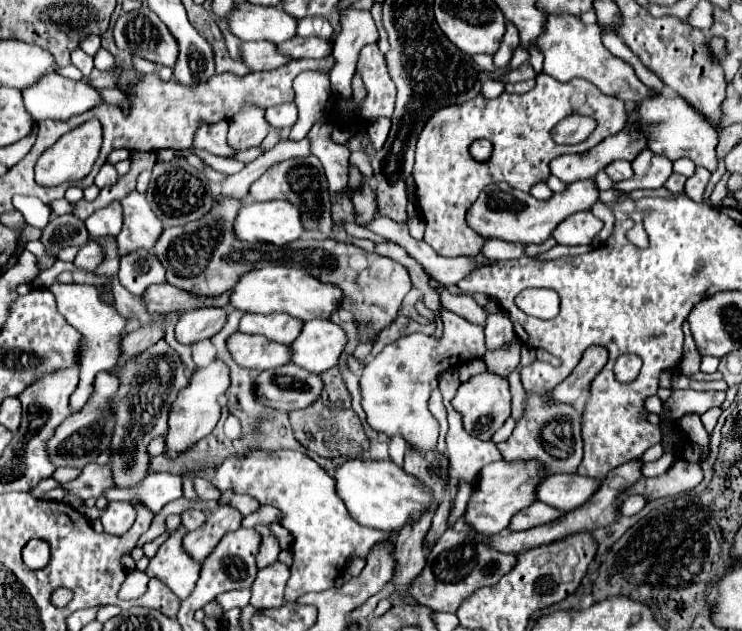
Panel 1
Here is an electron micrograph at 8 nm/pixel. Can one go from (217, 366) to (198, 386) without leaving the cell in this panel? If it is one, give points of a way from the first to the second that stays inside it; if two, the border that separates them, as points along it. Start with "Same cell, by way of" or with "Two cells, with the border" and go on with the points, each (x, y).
Same cell, by way of (209, 377)

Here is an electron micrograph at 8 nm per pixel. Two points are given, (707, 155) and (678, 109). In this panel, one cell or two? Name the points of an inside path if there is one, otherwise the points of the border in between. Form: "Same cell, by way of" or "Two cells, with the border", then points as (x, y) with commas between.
Same cell, by way of (689, 132)

